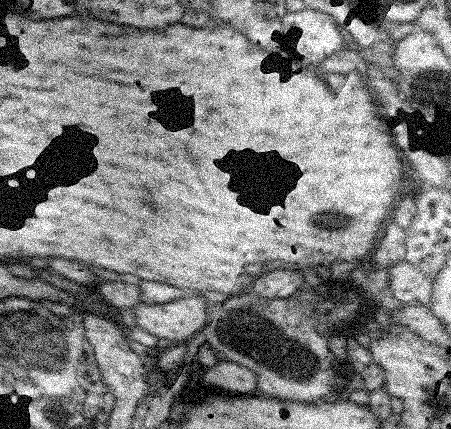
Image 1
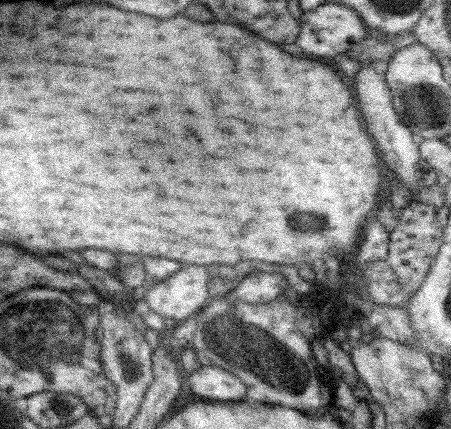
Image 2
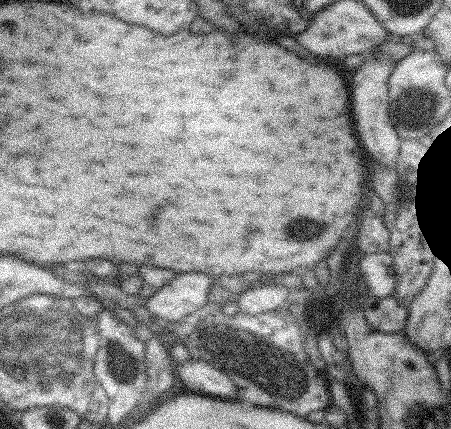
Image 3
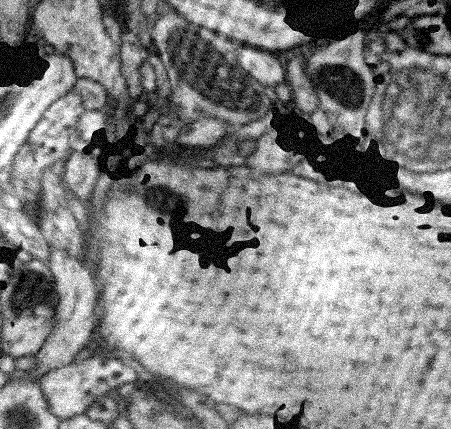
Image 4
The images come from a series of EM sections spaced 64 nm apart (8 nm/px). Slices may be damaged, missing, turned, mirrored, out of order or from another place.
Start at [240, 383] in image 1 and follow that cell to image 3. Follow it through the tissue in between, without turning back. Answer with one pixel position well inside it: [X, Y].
[198, 376]

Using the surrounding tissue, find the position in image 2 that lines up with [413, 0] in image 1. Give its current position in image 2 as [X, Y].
[411, 12]

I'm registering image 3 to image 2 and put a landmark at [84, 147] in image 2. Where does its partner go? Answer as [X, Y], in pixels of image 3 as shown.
[81, 155]

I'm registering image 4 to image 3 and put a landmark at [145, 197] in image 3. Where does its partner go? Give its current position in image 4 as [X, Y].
[315, 249]

